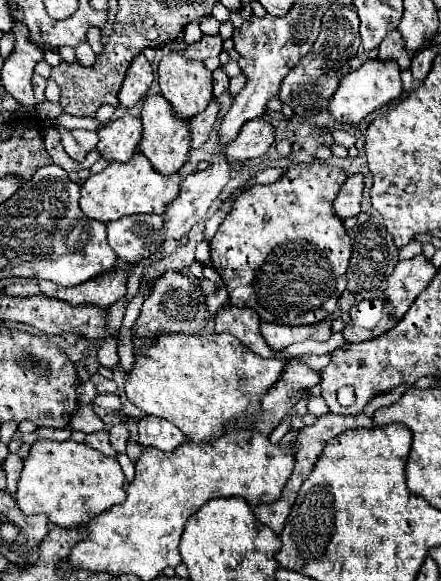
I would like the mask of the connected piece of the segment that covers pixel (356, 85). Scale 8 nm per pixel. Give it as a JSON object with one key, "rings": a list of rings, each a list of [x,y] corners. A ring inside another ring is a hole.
{"rings":[[[377,57],[367,59],[361,67],[357,67],[355,71],[351,71],[349,75],[345,75],[341,79],[341,85],[339,85],[337,93],[329,101],[329,111],[335,115],[337,121],[359,123],[371,111],[375,111],[375,109],[391,103],[393,99],[397,99],[401,95],[401,91],[403,91],[401,69],[395,63],[395,59],[389,59],[389,61],[381,61]]]}

